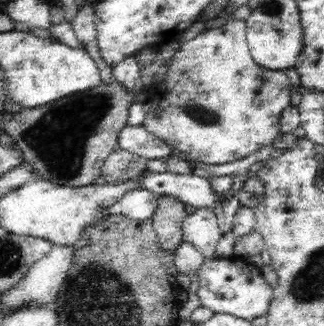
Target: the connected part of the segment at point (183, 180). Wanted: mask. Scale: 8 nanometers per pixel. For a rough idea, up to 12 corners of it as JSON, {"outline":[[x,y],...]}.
{"outline":[[150,172],[140,188],[196,208],[218,206],[210,178]]}

